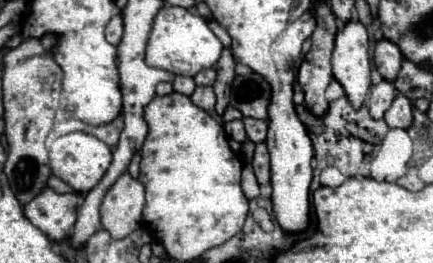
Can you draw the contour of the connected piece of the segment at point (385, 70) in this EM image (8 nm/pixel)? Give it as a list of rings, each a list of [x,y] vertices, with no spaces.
[[[380,40],[374,50],[374,66],[384,80],[394,82],[400,72],[400,66],[402,66],[402,54],[400,54],[398,46],[394,46],[388,40]]]

